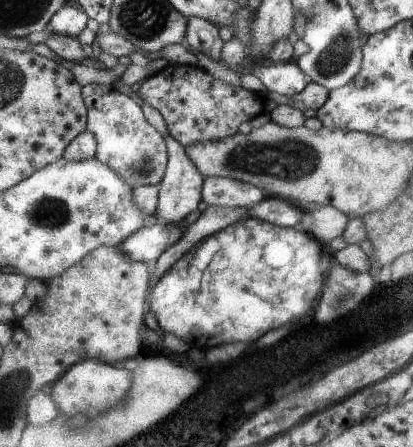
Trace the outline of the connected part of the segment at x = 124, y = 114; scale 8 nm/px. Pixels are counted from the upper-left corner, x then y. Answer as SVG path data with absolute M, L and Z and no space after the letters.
M88 83L82 86L82 95L88 108L86 131L96 139L95 158L118 173L120 179L137 186L158 184L164 177L169 153L165 138L149 124L142 108L110 84Z

